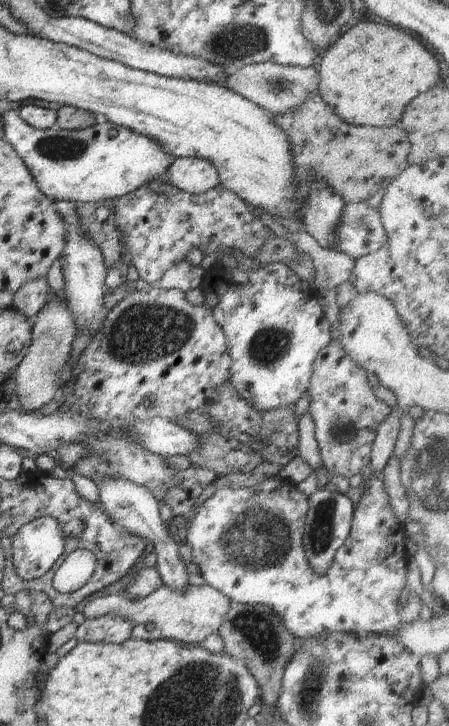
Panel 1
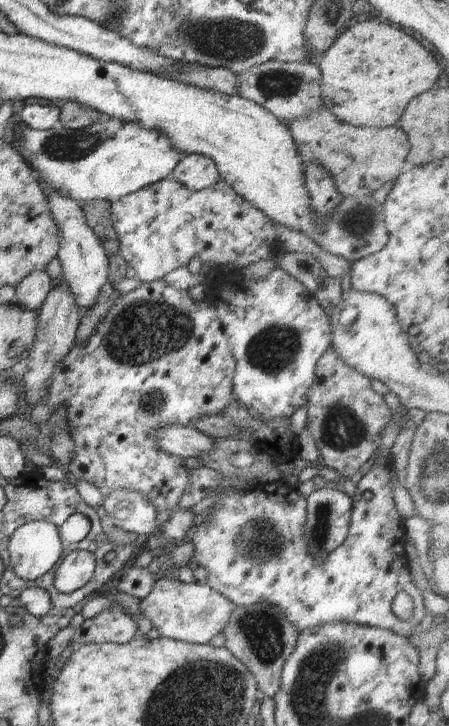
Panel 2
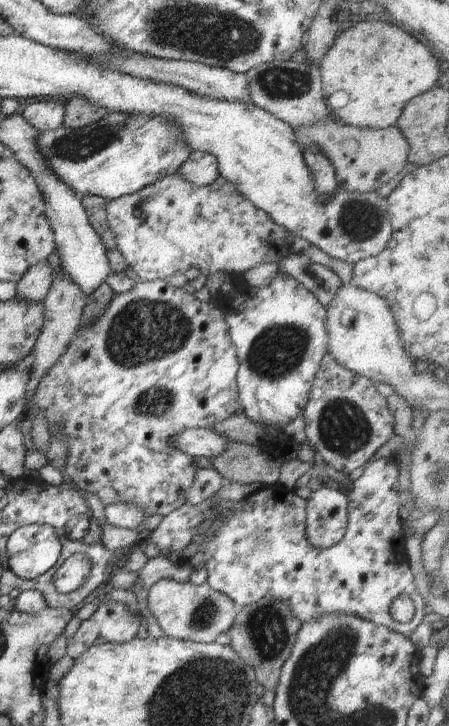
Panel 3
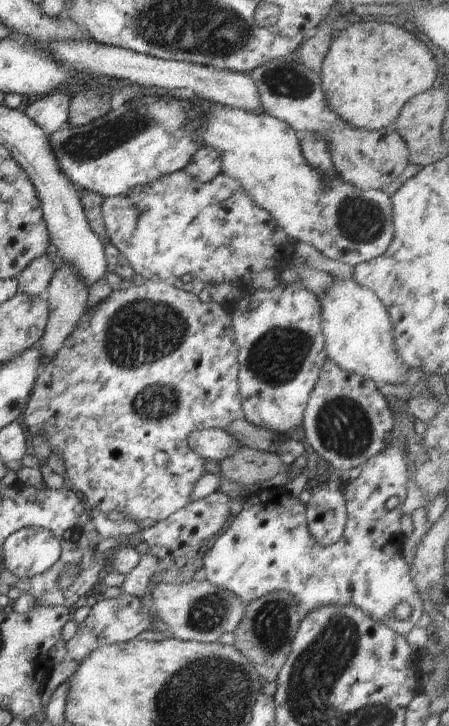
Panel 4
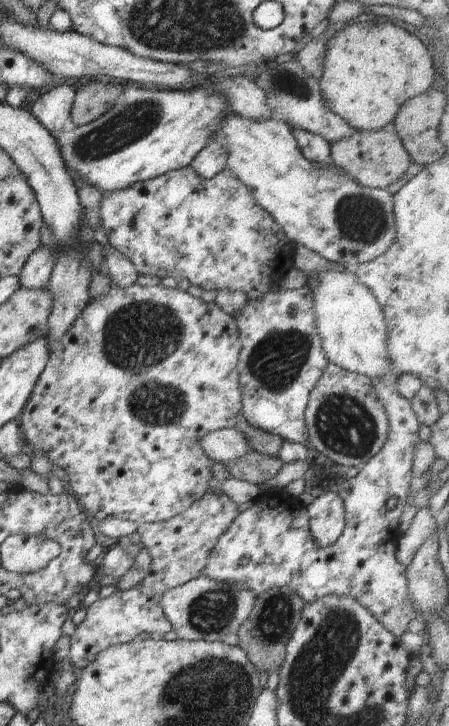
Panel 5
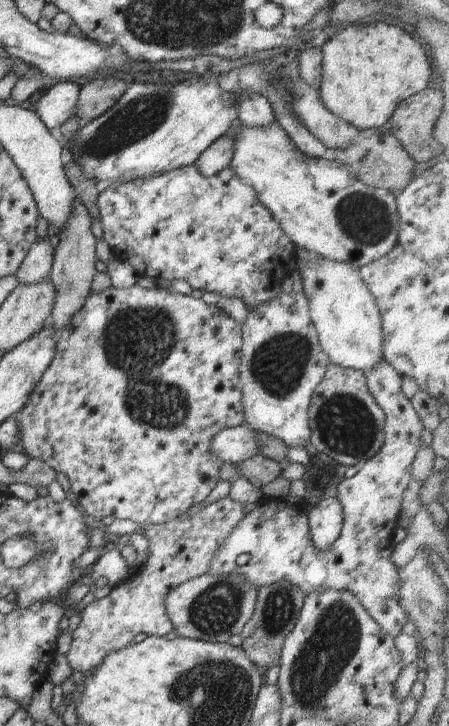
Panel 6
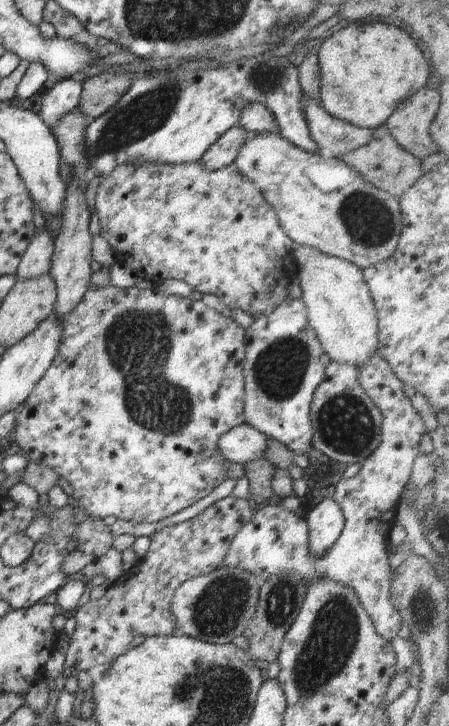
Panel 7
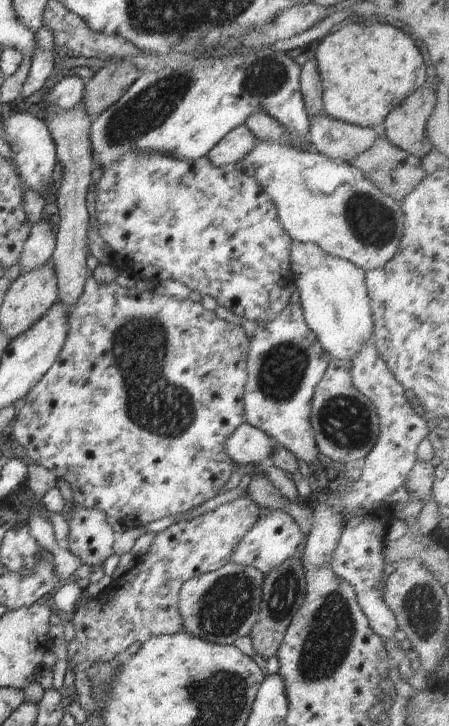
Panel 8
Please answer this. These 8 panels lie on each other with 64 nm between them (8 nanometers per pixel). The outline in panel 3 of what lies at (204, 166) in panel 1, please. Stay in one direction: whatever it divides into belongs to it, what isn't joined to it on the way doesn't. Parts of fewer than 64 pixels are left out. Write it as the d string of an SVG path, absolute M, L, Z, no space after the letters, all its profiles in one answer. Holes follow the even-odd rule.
M192 151L176 173L196 186L212 184L220 175L216 157L202 151Z

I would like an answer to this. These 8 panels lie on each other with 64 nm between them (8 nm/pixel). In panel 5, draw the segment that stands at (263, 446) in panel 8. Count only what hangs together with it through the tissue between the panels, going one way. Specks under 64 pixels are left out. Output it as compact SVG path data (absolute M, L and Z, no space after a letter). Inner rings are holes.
M236 427L206 433L201 445L213 461L225 464L242 458L252 450L247 438Z

